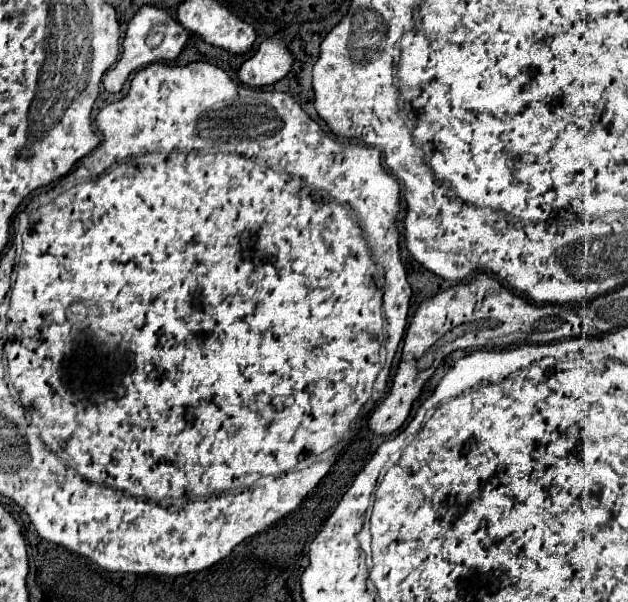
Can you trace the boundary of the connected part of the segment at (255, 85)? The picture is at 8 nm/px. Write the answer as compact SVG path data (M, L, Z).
M268 39L240 67L238 79L252 89L260 89L286 77L292 63L292 53L284 47L284 43L280 39Z

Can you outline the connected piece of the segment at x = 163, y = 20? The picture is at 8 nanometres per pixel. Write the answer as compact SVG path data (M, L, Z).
M144 5L128 23L128 31L126 31L126 37L124 37L124 43L122 43L122 55L120 59L116 61L116 65L112 67L112 71L106 73L104 77L104 87L108 93L120 93L126 79L130 77L130 73L142 69L142 67L148 67L152 63L158 63L158 61L172 61L180 55L184 43L188 39L188 31L178 23L174 21L164 9L158 9L158 7L150 7L150 5Z

